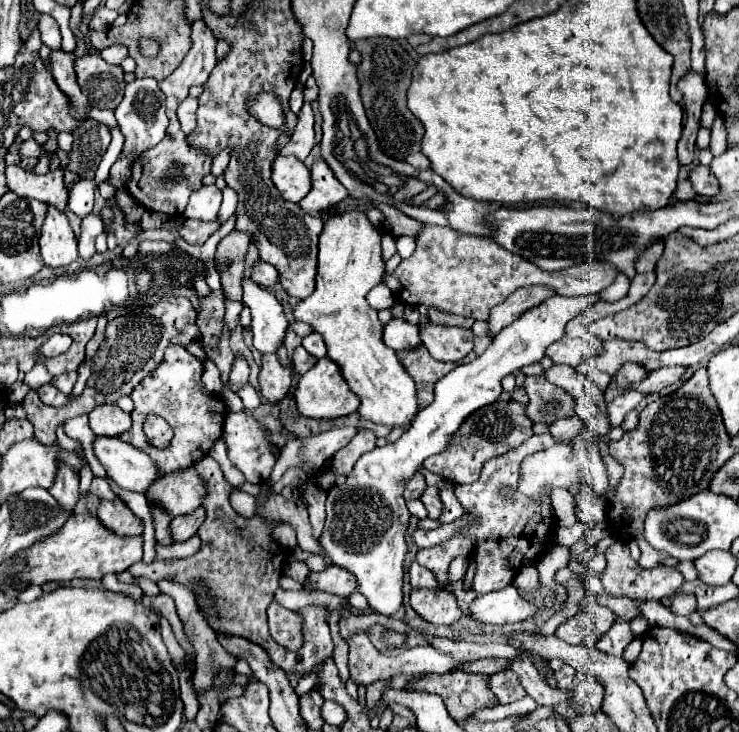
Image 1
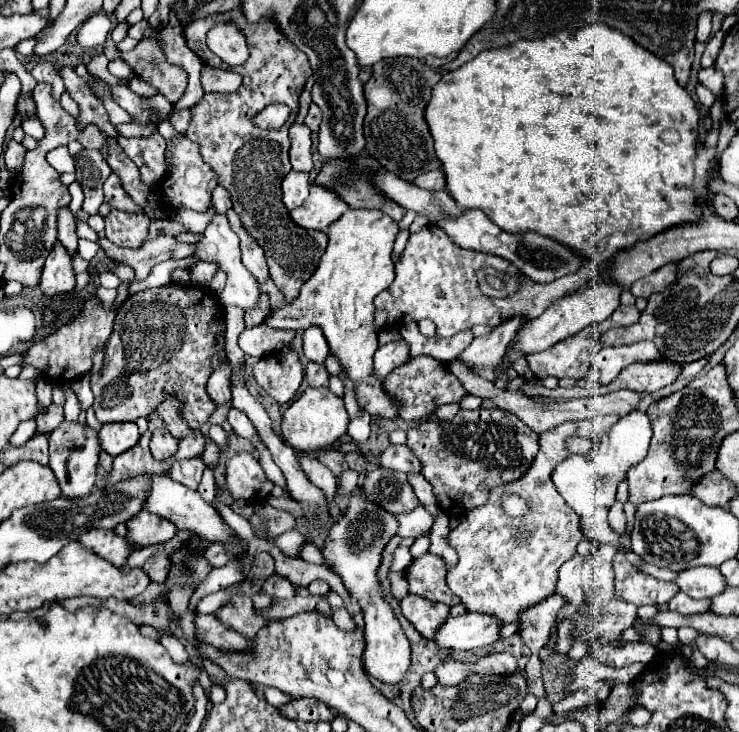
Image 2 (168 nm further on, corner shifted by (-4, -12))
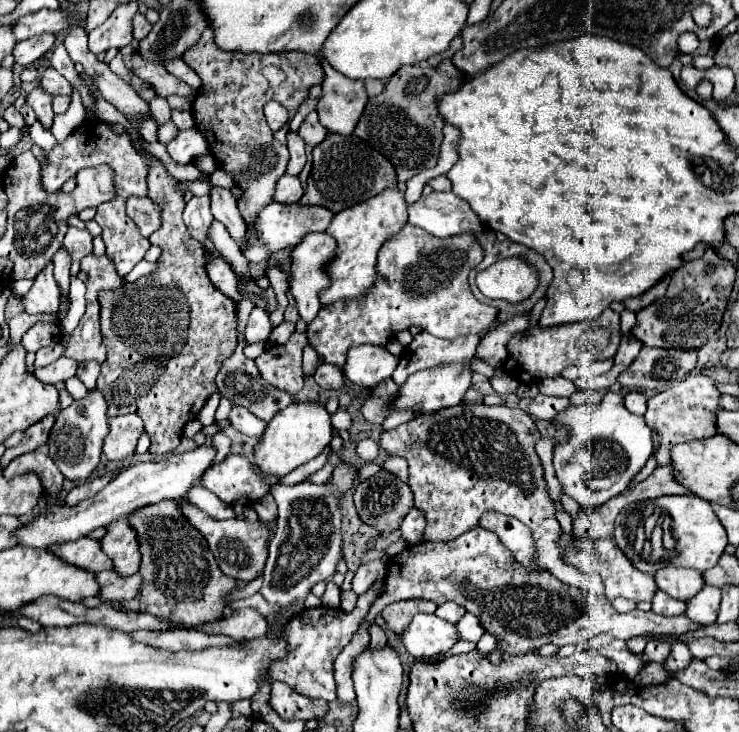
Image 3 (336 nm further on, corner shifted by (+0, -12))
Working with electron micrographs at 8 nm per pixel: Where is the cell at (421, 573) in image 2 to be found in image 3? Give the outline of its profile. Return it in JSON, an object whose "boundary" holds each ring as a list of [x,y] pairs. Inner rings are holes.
{"boundary":[[[476,526],[450,542],[420,542],[406,546],[400,554],[388,560],[384,592],[368,610],[368,616],[360,624],[360,630],[348,648],[344,648],[344,652],[336,658],[336,684],[338,698],[342,702],[352,704],[356,700],[352,664],[354,658],[370,644],[368,630],[376,614],[392,602],[410,598],[432,600],[436,604],[450,600],[464,606],[470,614],[488,624],[486,632],[498,640],[498,650],[506,654],[528,654],[538,650],[542,644],[582,644],[594,634],[612,634],[614,638],[630,640],[644,634],[686,634],[700,628],[700,624],[692,624],[692,620],[684,614],[672,618],[640,610],[620,614],[612,608],[610,600],[598,596],[592,598],[590,594],[560,582],[546,570],[524,572],[516,560],[512,560],[508,548],[504,548],[492,532]]]}

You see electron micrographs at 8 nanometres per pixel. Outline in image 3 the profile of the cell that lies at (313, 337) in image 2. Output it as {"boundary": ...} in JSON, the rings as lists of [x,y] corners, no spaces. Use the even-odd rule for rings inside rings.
{"boundary":[[[312,232],[308,236],[304,236],[294,248],[292,248],[292,262],[290,262],[290,274],[292,274],[292,280],[290,280],[290,288],[288,292],[292,294],[294,302],[296,302],[296,308],[300,312],[300,316],[310,322],[316,312],[320,310],[320,292],[324,288],[328,288],[330,284],[330,276],[326,272],[326,264],[330,264],[330,260],[334,260],[334,254],[336,254],[336,240],[328,234],[328,232]]]}

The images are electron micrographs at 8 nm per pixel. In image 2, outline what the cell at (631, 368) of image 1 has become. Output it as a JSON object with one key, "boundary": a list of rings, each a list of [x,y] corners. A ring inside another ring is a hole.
{"boundary":[[[652,362],[652,364],[630,364],[624,368],[614,382],[608,386],[600,386],[600,394],[608,394],[614,390],[636,390],[636,392],[656,392],[662,386],[668,386],[676,380],[678,368],[668,362]]]}

